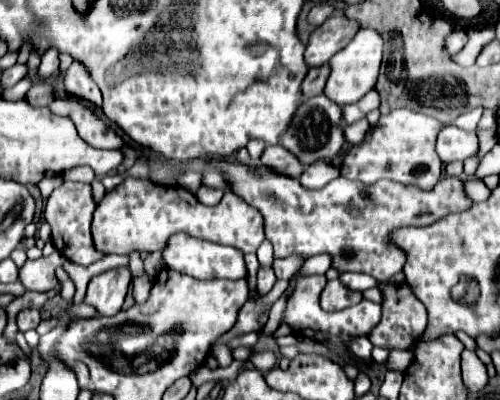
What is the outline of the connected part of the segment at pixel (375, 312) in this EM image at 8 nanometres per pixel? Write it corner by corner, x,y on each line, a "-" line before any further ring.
294,275
292,281
294,281
294,289
292,289
292,295
288,297
282,323
286,323
294,333
300,331
302,335
316,337
316,341
328,347
350,349
350,341
354,337
368,337
368,331
372,331
372,327
380,323
382,307
368,299
362,299
358,305
352,305
350,309
324,311
320,307
320,291
326,285
326,275

